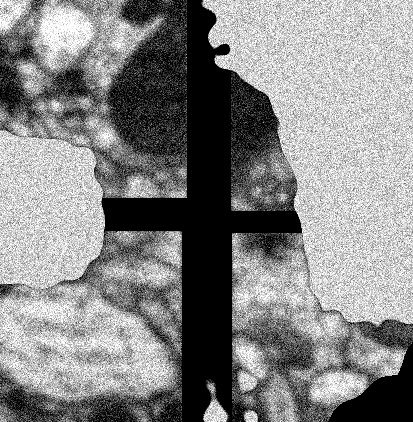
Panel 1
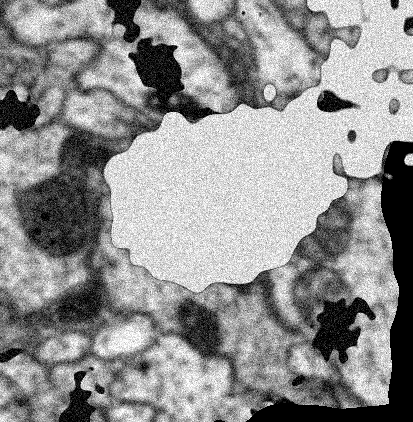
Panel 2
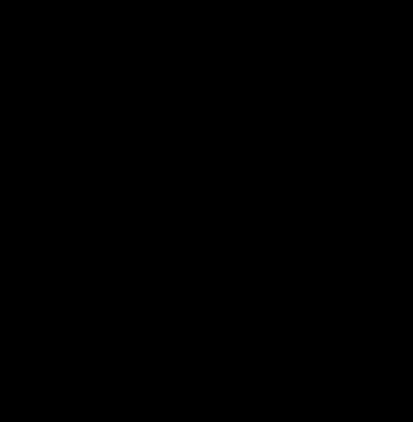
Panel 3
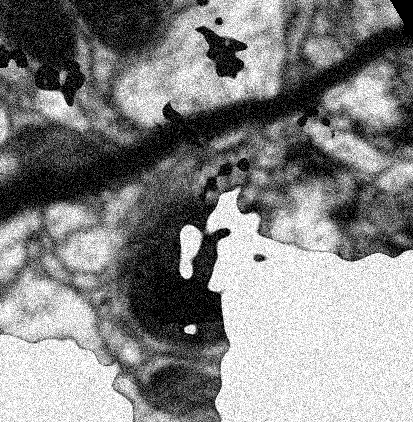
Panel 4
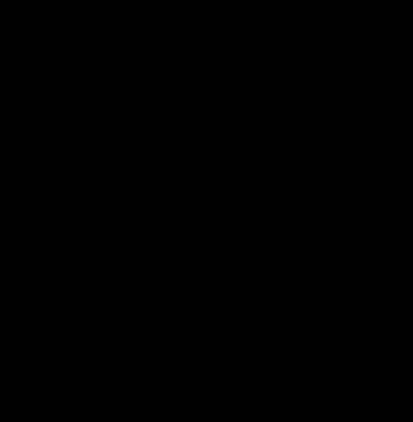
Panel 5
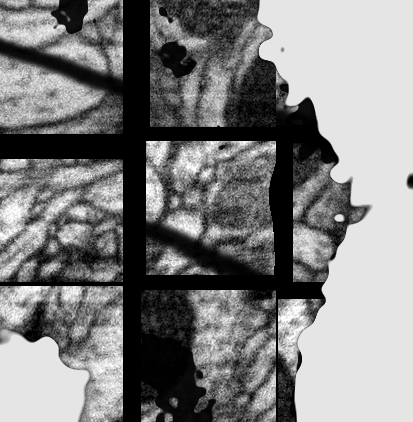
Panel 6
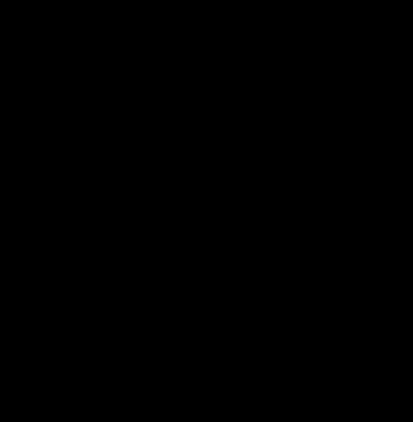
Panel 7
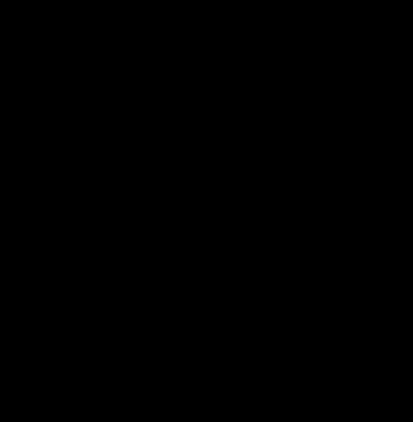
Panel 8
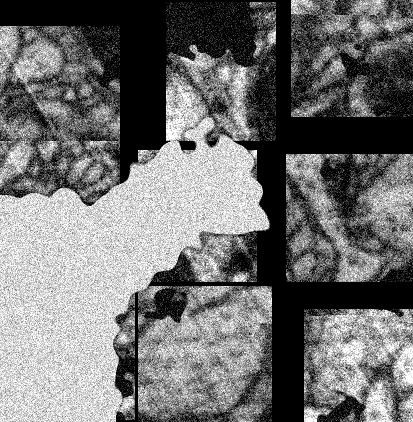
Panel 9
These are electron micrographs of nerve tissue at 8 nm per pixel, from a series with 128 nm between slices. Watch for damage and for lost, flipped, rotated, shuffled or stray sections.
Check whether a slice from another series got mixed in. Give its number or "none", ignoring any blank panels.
2

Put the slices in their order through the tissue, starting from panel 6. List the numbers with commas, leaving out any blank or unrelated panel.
6, 9, 1, 4

